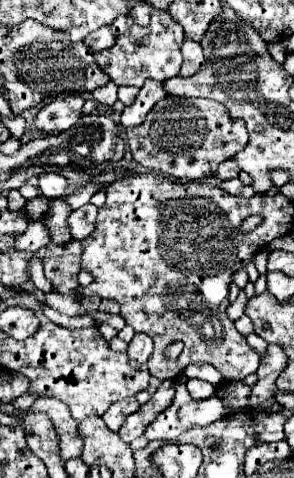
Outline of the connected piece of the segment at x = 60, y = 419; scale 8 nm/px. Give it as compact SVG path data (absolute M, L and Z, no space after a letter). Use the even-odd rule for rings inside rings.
M37 399L31 405L33 411L23 411L25 413L45 413L51 417L55 433L59 433L59 447L61 447L61 459L69 461L81 456L83 442L78 433L78 423L71 417L69 409L61 401L53 399Z

